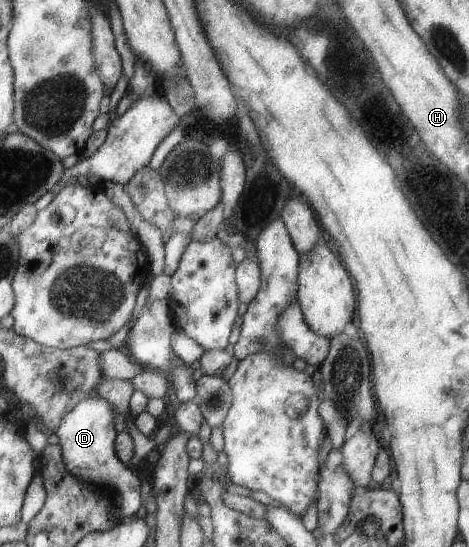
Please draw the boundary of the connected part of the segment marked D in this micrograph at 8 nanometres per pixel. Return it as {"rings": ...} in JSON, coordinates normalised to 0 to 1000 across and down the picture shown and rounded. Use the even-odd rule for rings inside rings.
{"rings":[[[175,728],[136,759],[115,792],[122,795],[126,815],[132,817],[132,839],[143,863],[224,903],[235,914],[235,947],[262,952],[301,938],[307,921],[290,867],[245,830],[243,801],[249,790],[241,751],[245,746],[222,728]]]}

